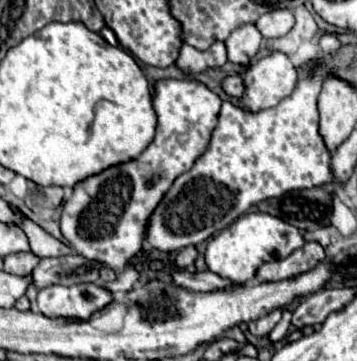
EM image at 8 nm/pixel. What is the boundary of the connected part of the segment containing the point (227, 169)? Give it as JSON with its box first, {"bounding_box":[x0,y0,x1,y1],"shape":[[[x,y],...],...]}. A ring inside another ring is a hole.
{"bounding_box":[145,68,334,252],"shape":[[[317,68],[311,76],[303,74],[289,98],[257,114],[223,102],[219,124],[211,132],[207,150],[195,160],[191,170],[175,178],[157,204],[145,230],[145,242],[153,250],[179,252],[211,238],[257,202],[334,182],[329,170],[331,154],[317,132],[317,96],[323,78],[323,68]]]}

